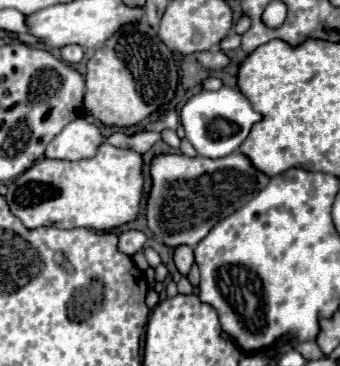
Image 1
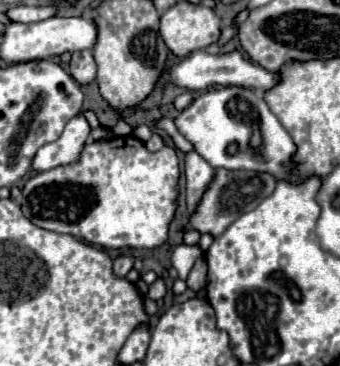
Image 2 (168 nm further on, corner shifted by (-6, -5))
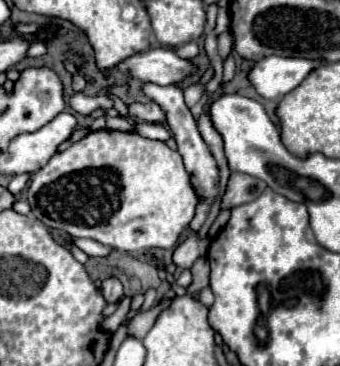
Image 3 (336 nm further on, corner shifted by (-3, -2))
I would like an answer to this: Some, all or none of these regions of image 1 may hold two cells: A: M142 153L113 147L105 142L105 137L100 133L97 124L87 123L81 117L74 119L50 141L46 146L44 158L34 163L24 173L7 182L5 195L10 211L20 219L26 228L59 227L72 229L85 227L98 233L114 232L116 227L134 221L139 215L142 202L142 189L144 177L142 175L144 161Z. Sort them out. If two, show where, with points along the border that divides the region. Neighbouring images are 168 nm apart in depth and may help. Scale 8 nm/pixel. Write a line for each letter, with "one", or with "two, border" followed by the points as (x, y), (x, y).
A: two, border (104, 142), (91, 156), (85, 158), (77, 160), (44, 158)

